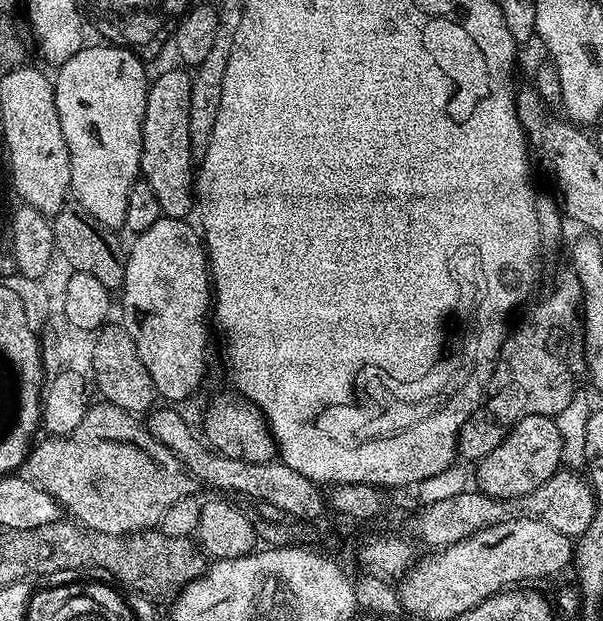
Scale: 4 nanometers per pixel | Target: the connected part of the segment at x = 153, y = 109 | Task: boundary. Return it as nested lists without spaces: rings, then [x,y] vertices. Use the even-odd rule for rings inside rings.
[[[186,70],[163,71],[150,80],[143,118],[143,144],[139,169],[141,177],[153,189],[157,205],[169,219],[187,219],[196,206],[197,163],[191,158],[189,141],[189,93],[191,75]]]

